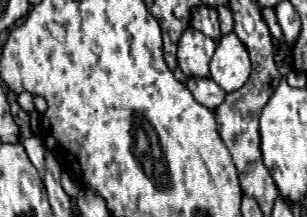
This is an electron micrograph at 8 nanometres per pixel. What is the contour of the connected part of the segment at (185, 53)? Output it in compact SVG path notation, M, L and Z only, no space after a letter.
M186 28L178 42L178 66L190 78L206 78L210 76L208 64L214 50L216 42L212 38L196 28Z

